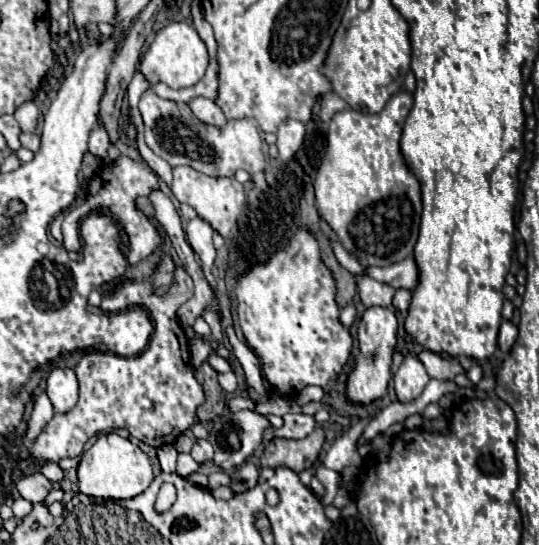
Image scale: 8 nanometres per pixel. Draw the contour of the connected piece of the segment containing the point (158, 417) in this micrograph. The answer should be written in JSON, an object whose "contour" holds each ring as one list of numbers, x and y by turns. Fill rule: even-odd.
{"contour":[[177,266,174,276,174,282,168,286,168,294,162,296,154,292,154,284,150,280,120,280,110,290,102,292,100,308,104,312,118,312,130,306,142,306,150,312,150,318,154,320,150,344,134,358,122,358,109,351,94,351,78,362,78,404,70,412,54,414,54,418,36,436,30,448,32,470,40,472,46,462,58,464,62,458,82,454,84,444,100,432,126,428,144,444,160,448,176,442,176,438,196,422,196,408,204,402,204,392,194,378,189,342,176,316,178,308,194,296,194,282,181,266]]}

